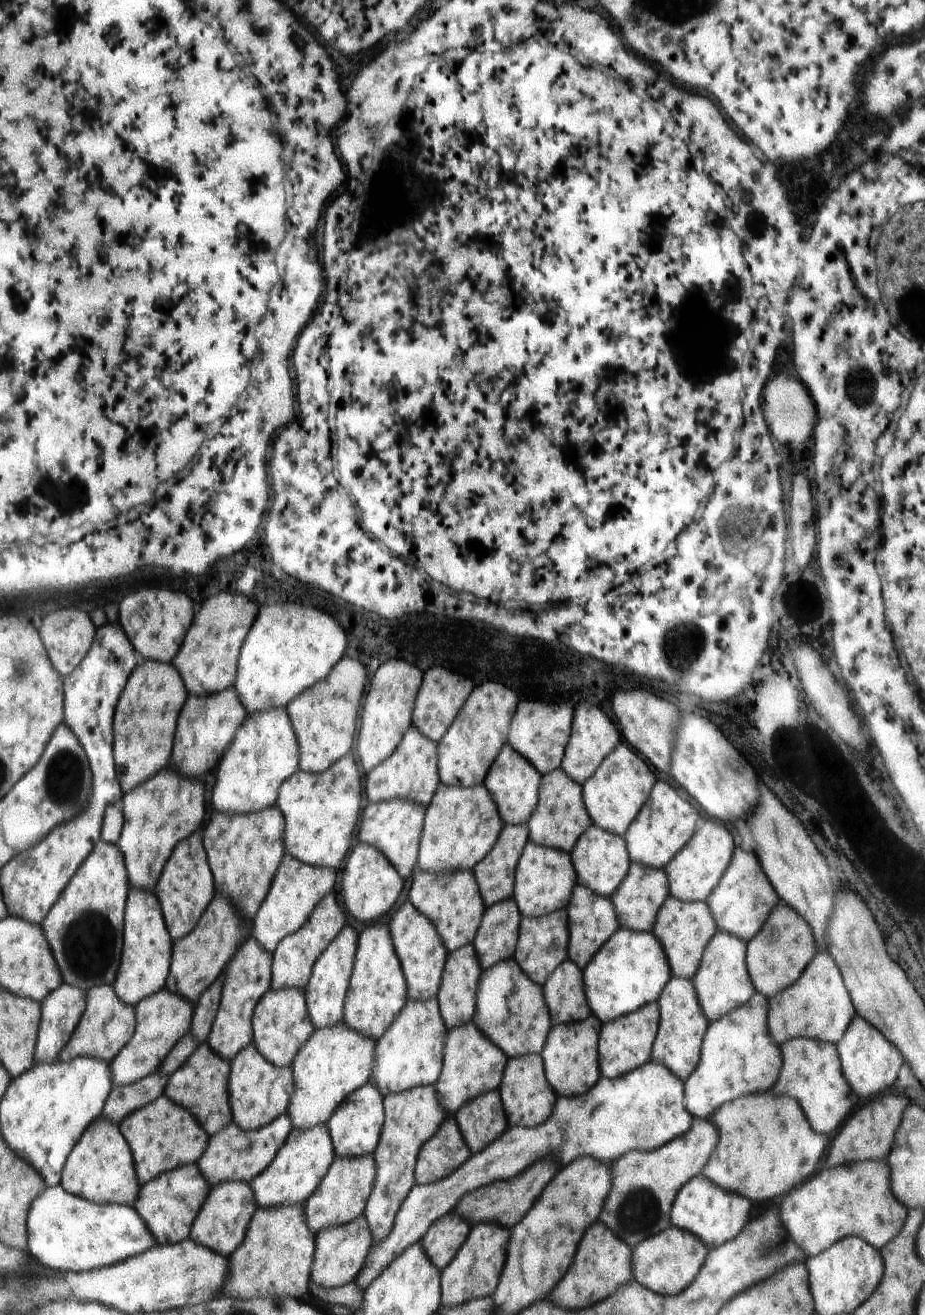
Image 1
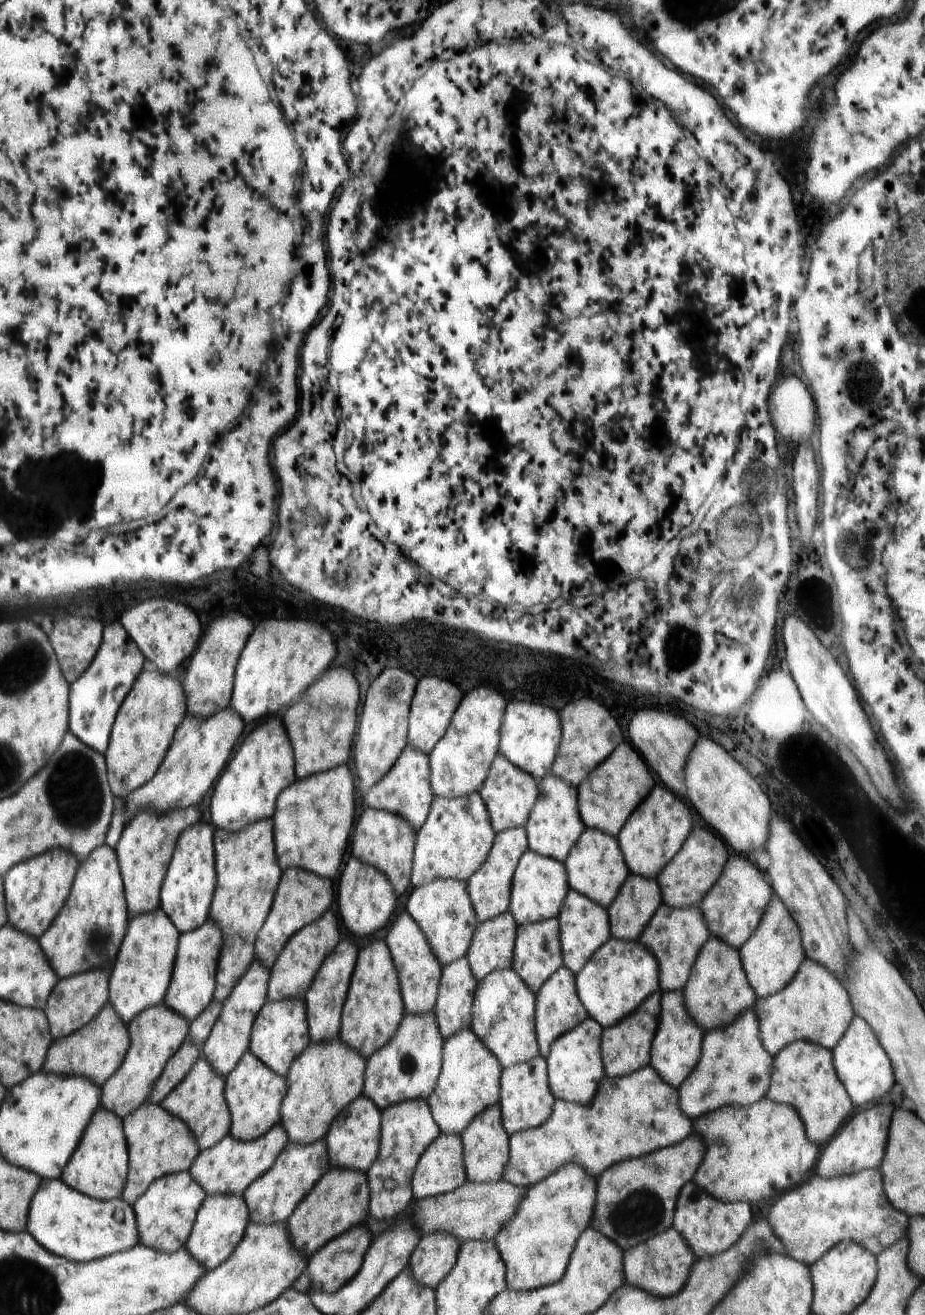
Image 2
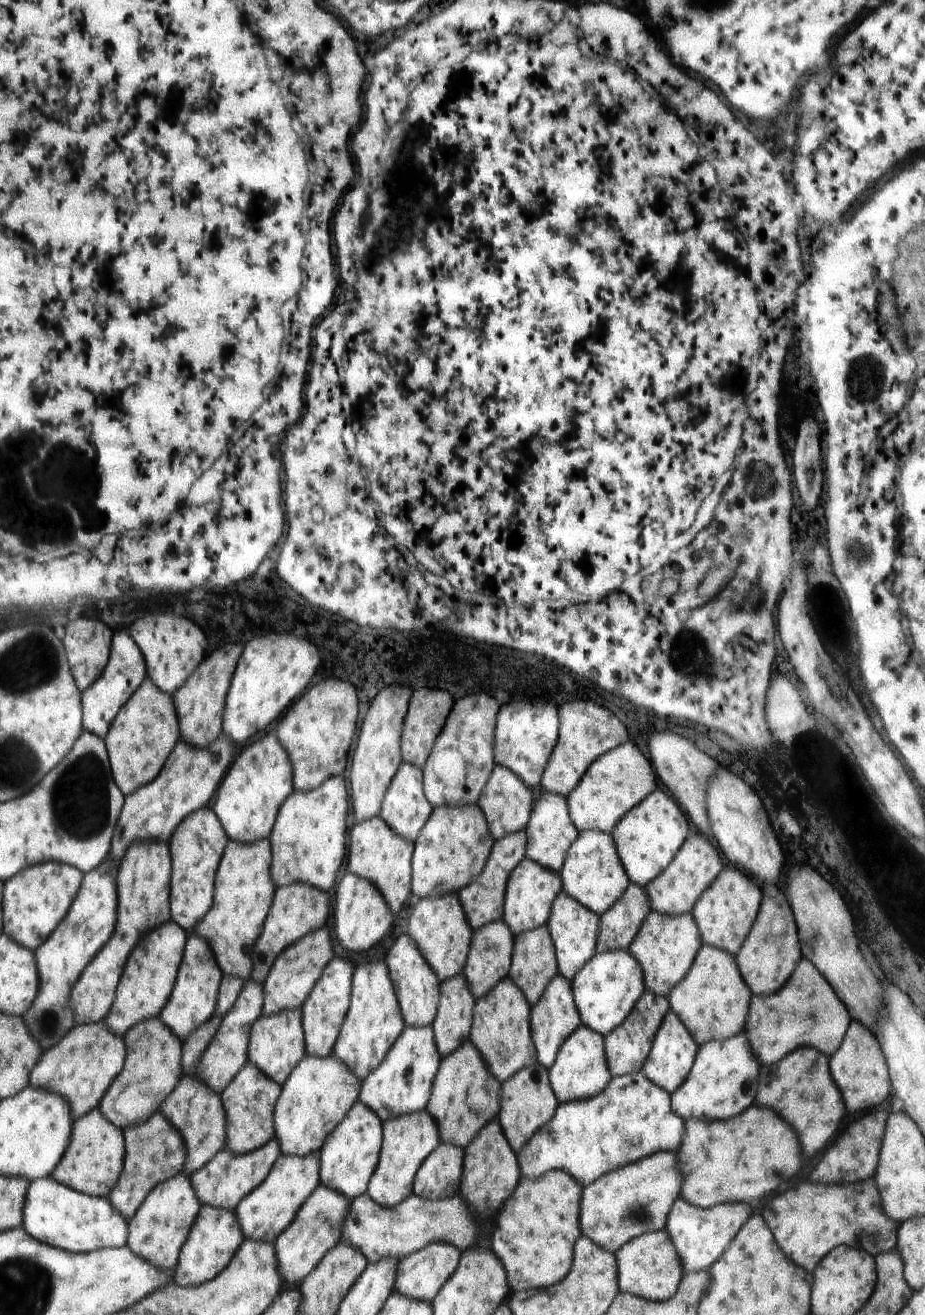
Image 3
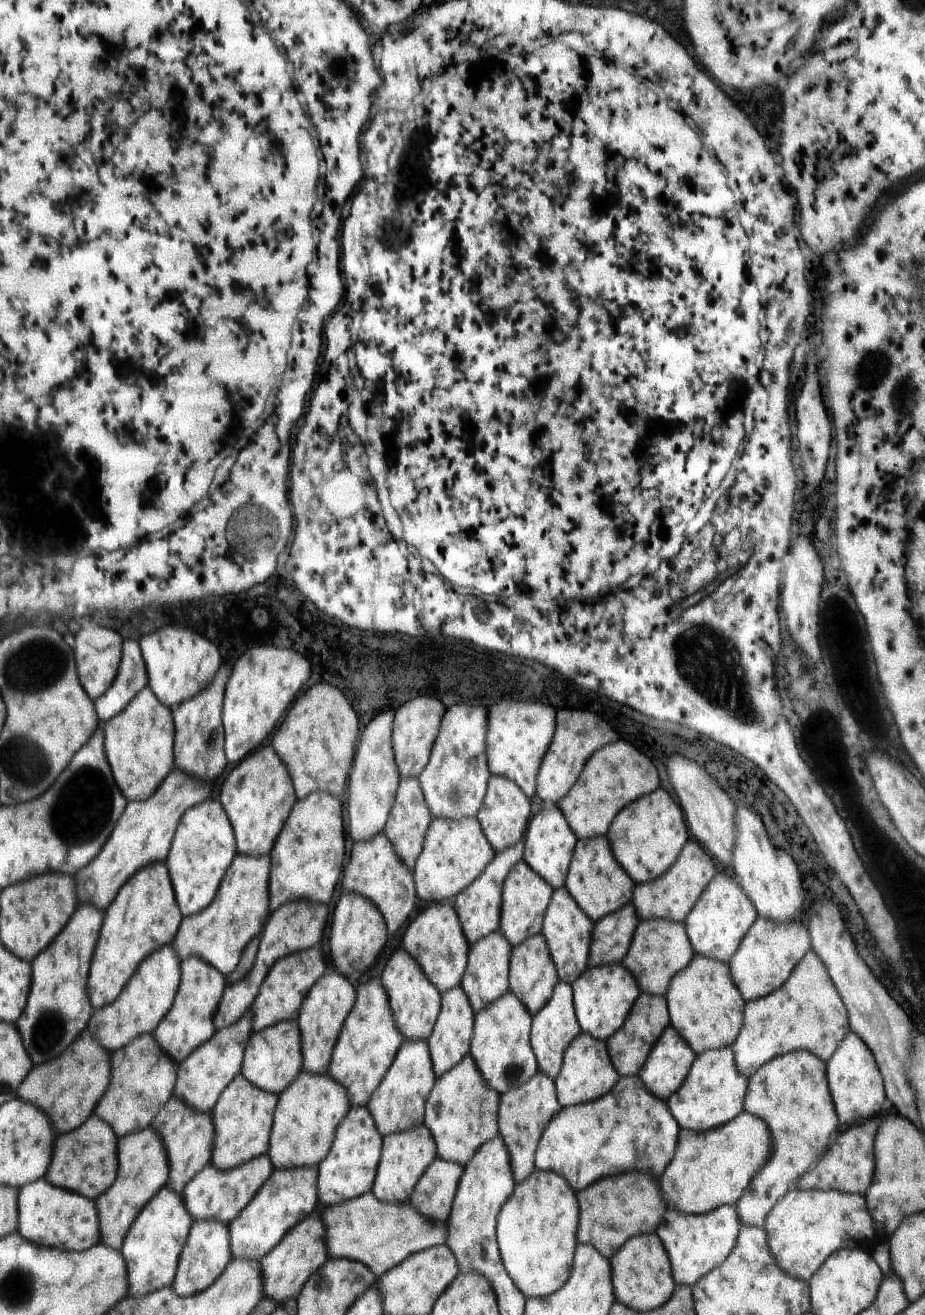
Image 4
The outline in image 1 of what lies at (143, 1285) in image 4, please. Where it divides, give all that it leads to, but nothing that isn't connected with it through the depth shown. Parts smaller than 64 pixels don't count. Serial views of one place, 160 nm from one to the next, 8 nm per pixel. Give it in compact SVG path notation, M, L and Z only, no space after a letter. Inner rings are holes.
M197 1163L165 1172L141 1186L136 1202L132 1203L138 1216L148 1224L158 1245L181 1243L192 1234L192 1226L201 1212L208 1194L212 1190L209 1181L197 1167Z

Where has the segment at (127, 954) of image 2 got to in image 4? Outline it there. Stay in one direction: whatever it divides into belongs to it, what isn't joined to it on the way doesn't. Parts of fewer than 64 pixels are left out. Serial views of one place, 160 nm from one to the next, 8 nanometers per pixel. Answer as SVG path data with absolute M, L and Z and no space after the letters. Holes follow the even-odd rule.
M172 944L165 945L138 965L136 972L127 982L114 1002L100 1010L94 1010L88 1030L104 1048L126 1047L138 1035L152 1034L172 1008L173 1000L181 984L181 961Z

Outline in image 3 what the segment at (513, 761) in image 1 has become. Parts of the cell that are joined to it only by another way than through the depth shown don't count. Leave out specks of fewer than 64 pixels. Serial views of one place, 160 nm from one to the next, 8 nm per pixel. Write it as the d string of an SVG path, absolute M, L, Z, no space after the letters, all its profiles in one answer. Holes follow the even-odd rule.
M498 764L493 766L488 782L482 789L476 803L485 813L485 819L489 823L490 832L494 839L500 840L506 835L520 832L526 828L526 824L529 824L528 818L532 818L530 812L533 812L533 808L532 792L528 790L528 787L525 781L509 768Z

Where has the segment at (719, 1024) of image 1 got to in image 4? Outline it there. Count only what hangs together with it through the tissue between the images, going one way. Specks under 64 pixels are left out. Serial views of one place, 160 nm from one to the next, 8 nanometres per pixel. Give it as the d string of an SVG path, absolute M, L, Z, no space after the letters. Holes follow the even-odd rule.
M732 1047L709 1049L700 1055L696 1054L682 1086L665 1101L682 1129L702 1133L722 1127L736 1119L745 1110L748 1088L749 1079L738 1072Z

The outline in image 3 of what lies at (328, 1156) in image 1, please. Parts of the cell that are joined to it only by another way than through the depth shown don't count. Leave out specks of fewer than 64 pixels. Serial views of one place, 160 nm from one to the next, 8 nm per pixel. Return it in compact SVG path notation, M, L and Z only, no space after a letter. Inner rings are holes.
M321 1151L303 1157L292 1155L280 1155L270 1169L269 1176L261 1182L257 1188L249 1192L246 1198L242 1199L236 1208L237 1219L241 1223L241 1231L246 1239L258 1241L261 1243L274 1244L276 1240L284 1233L293 1223L293 1220L300 1212L300 1208L306 1203L309 1196L317 1190L321 1184Z

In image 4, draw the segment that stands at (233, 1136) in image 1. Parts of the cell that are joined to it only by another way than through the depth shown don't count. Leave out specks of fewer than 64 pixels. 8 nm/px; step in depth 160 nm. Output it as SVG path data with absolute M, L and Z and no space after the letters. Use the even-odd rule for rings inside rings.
M267 1154L257 1156L256 1159L249 1160L241 1167L233 1168L232 1171L221 1172L212 1165L208 1165L197 1172L181 1197L194 1221L218 1221L228 1225L249 1206L264 1182L270 1178L273 1170L273 1163Z

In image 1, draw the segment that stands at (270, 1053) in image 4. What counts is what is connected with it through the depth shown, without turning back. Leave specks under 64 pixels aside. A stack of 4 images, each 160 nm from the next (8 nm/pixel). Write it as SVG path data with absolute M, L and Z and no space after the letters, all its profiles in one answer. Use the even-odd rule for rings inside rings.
M272 986L256 1004L252 1018L253 1044L262 1056L278 1067L290 1067L303 1044L312 1036L315 1026L309 1015L308 1001L303 989L274 989Z

